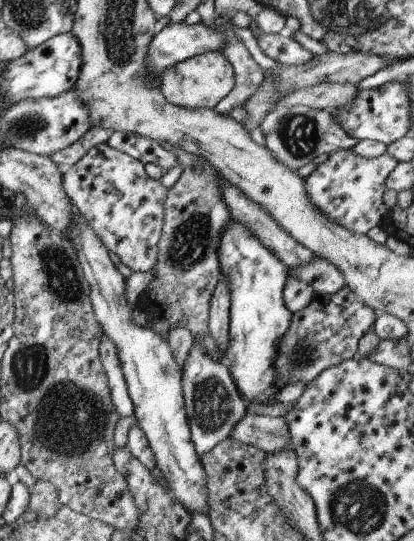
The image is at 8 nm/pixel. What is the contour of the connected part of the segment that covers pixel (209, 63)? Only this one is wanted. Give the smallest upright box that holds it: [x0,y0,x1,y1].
[157,51,234,109]

